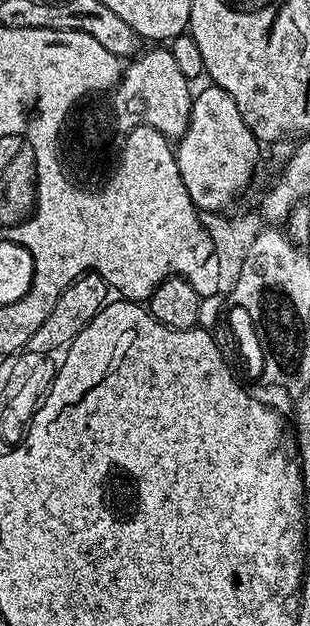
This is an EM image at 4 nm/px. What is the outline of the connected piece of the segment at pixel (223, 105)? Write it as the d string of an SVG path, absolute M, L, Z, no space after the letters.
M206 84L202 91L197 91L188 128L176 142L180 180L184 180L188 196L192 196L192 204L202 212L225 211L225 206L232 205L249 188L258 166L258 149L258 139L244 124L236 100L224 88Z

